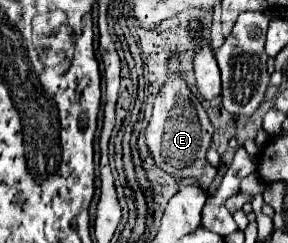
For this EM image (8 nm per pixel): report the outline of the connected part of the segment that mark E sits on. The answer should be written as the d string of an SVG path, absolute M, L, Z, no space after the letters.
M171 56L167 66L169 66L167 80L165 80L163 88L159 90L159 94L155 98L153 116L151 116L149 126L145 130L147 146L149 146L149 152L153 154L155 162L163 170L173 172L179 180L187 178L187 176L193 176L199 182L199 186L207 190L211 180L215 178L215 172L217 172L205 158L205 152L211 144L213 126L209 122L207 112L201 108L199 98L191 92L187 82L181 78L181 60L179 60L179 56Z

